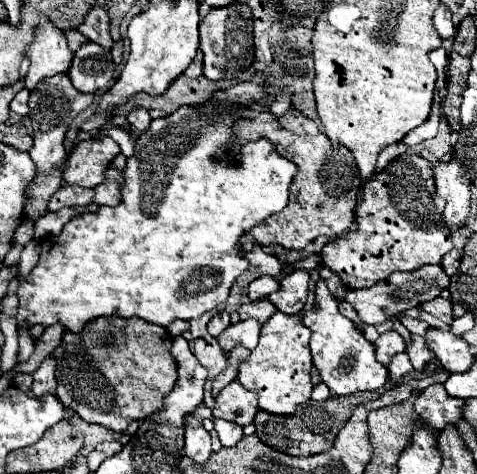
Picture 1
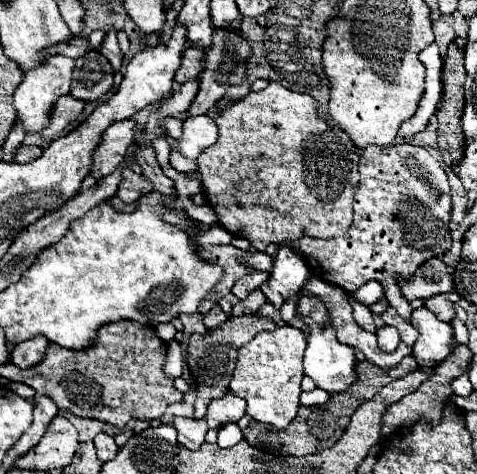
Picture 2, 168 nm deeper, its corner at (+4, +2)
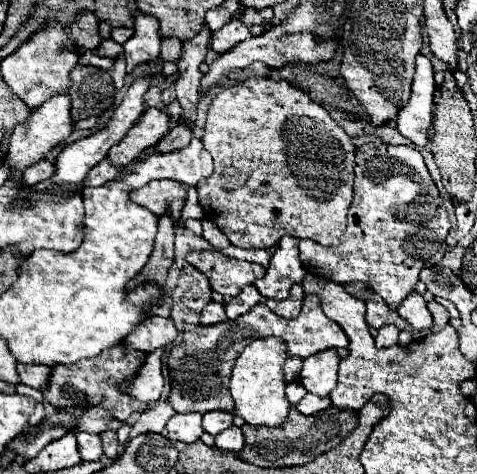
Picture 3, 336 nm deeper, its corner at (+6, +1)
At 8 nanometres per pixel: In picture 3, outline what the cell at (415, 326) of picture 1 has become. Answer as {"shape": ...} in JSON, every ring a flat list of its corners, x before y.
{"shape":[[364,144,356,148,354,160,354,200,348,208,346,240,338,246,320,246,312,240,300,240,300,262,306,272,334,280,338,284,364,282,368,284,390,308,398,308,406,292,416,288,422,268,438,264,446,252,446,234,450,222,442,206,442,198,430,178,422,154,410,146]]}

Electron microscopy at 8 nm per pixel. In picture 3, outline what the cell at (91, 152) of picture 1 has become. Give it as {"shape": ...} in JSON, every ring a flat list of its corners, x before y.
{"shape":[[148,108,144,118,130,128,124,140,110,148,108,158,116,166,126,166,136,160,146,148,152,148,170,132,170,118,158,108]]}

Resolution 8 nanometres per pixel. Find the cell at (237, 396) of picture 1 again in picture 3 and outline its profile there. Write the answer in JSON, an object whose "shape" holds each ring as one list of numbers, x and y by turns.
{"shape":[[214,410,214,412,206,412,204,414,202,428,210,436,216,436,216,434,220,434,222,430,226,430,230,426,232,426,232,414,230,412,218,412,218,410]]}

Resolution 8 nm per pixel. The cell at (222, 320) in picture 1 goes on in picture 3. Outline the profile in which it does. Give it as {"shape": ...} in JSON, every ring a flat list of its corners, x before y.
{"shape":[[208,302,206,308,200,312,200,324,204,324,204,326,218,324,224,320,228,320,228,316,224,312,224,304,220,304,220,302]]}

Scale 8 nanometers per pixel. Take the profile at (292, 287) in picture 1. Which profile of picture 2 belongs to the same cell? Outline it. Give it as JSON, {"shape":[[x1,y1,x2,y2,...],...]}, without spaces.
{"shape":[[282,245,276,253,270,279,260,289,268,297,268,301,276,309,280,309,288,299,300,293,308,275,310,275,310,269,306,261,300,255,296,255,292,247]]}

